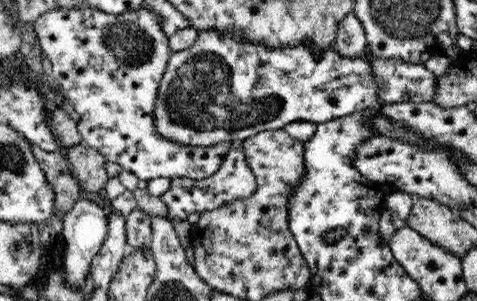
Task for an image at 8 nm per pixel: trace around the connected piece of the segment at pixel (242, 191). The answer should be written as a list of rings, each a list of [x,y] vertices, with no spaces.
[[[231,144],[230,151],[222,159],[222,165],[218,171],[206,179],[190,179],[188,177],[176,177],[170,179],[170,189],[162,195],[162,202],[168,207],[169,213],[179,221],[186,221],[192,213],[213,211],[230,201],[236,199],[248,199],[256,191],[256,178],[248,165],[243,147]]]

